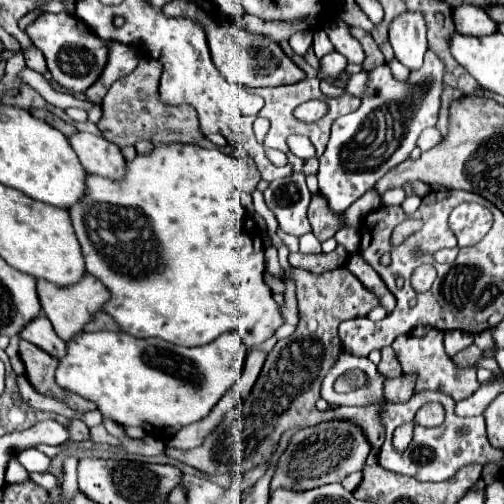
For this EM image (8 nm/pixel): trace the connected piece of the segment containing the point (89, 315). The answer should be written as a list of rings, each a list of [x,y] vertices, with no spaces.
[[[89,274],[79,284],[75,284],[75,288],[55,288],[55,284],[47,284],[45,280],[37,280],[37,288],[39,288],[39,300],[41,300],[41,308],[43,308],[45,316],[51,320],[55,332],[65,342],[69,342],[73,336],[81,334],[83,328],[93,320],[93,316],[97,312],[103,310],[103,306],[111,298],[107,288],[95,276],[89,276]]]

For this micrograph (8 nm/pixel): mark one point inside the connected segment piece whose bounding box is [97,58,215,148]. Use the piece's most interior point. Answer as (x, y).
(131, 110)

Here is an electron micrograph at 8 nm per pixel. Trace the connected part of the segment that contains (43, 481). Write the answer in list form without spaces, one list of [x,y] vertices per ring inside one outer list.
[[[31,474],[31,480],[39,486],[43,486],[45,490],[53,490],[57,486],[57,480],[53,474]]]

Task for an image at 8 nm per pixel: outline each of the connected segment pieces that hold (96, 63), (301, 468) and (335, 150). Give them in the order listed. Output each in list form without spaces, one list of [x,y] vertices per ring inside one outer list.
[[[43,12],[35,22],[31,22],[25,28],[25,32],[33,40],[35,48],[43,52],[53,80],[73,94],[85,92],[91,84],[95,84],[95,80],[107,66],[107,54],[109,54],[107,42],[99,38],[95,32],[89,32],[89,26],[75,14]]]
[[[323,422],[313,428],[303,428],[293,434],[285,452],[277,458],[275,474],[271,480],[271,492],[277,488],[289,488],[293,492],[305,492],[323,484],[343,482],[345,476],[363,468],[371,446],[359,428],[349,422]]]
[[[427,52],[423,68],[411,72],[407,84],[397,82],[387,64],[369,74],[371,96],[363,96],[363,102],[355,112],[335,120],[329,144],[319,158],[319,190],[331,212],[347,210],[357,198],[371,190],[385,172],[407,160],[423,128],[431,128],[437,122],[443,64],[433,52]]]

